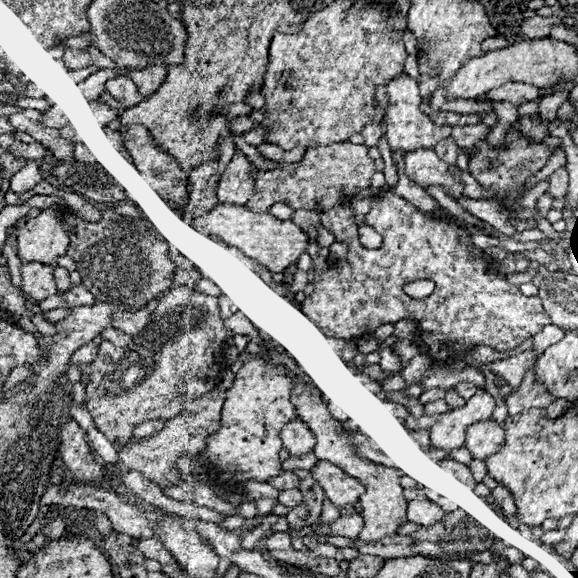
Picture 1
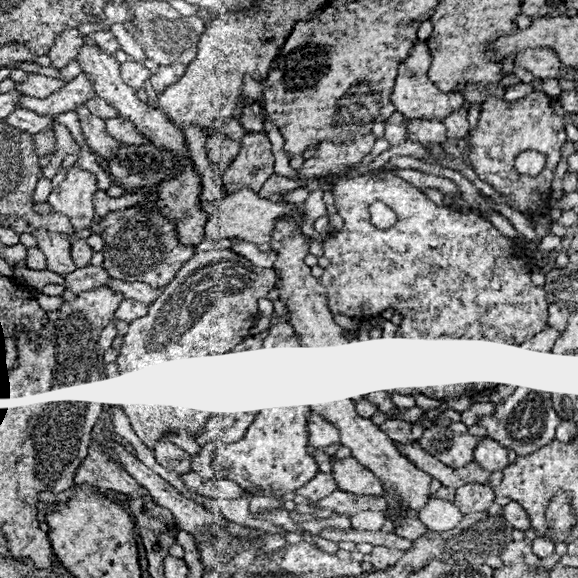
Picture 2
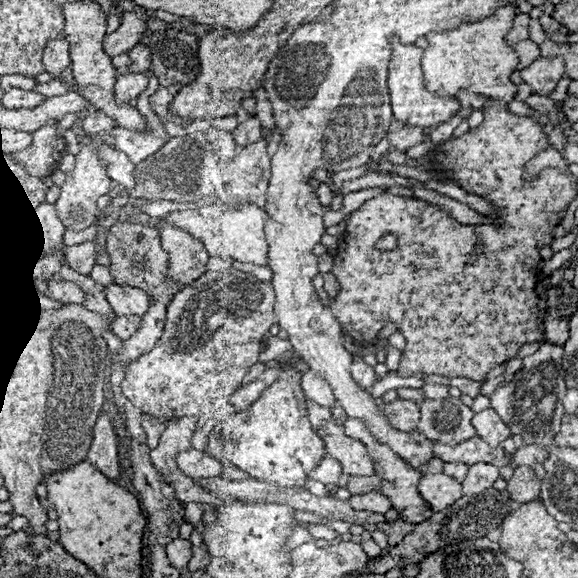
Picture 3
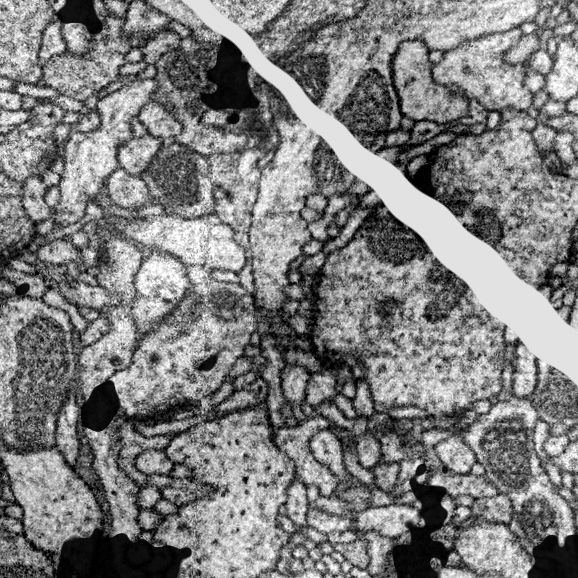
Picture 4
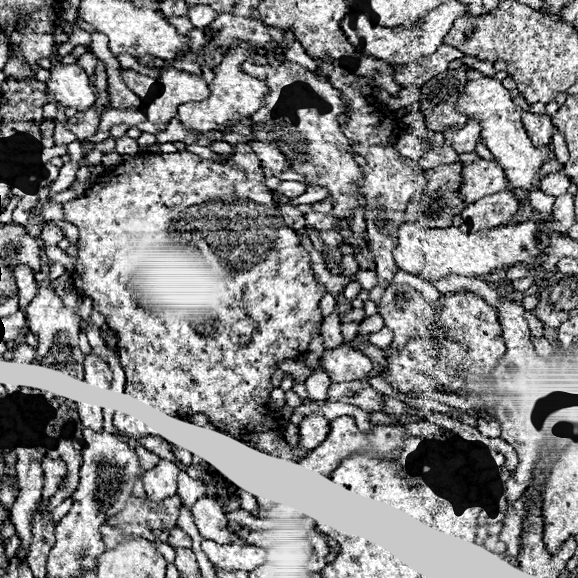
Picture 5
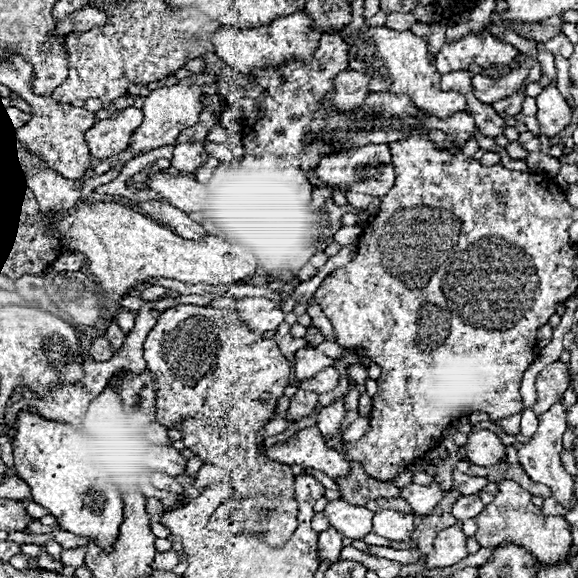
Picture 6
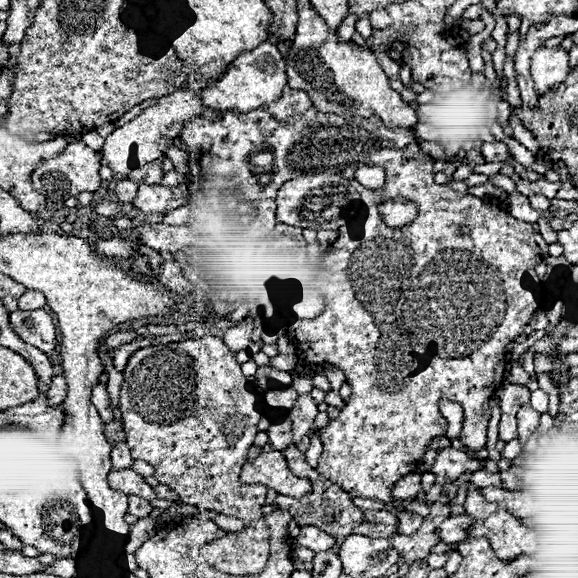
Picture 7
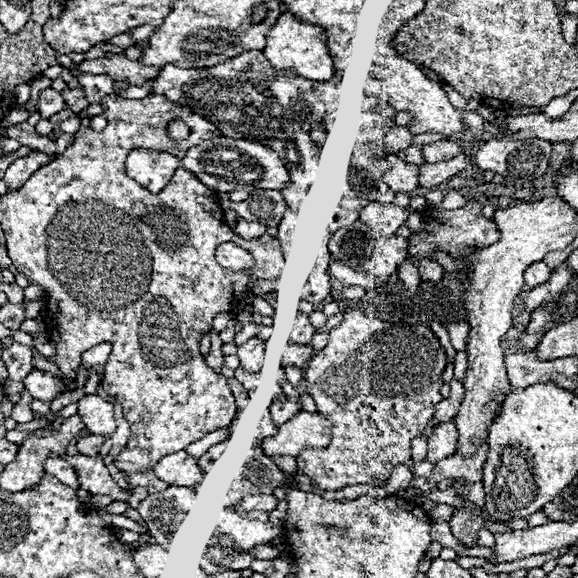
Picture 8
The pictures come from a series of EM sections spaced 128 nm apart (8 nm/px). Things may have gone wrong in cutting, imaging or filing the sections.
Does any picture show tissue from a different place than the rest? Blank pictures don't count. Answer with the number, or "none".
none

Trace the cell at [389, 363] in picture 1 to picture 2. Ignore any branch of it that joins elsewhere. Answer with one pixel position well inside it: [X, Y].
[405, 402]

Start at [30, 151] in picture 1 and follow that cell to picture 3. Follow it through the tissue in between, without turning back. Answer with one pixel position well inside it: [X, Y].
[10, 141]

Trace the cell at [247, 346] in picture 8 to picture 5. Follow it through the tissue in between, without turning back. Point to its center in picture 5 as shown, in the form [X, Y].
[313, 429]

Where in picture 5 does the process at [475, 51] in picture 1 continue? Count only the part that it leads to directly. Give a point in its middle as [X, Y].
[177, 87]

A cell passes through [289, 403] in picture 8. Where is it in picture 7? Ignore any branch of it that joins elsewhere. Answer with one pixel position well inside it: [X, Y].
[332, 510]

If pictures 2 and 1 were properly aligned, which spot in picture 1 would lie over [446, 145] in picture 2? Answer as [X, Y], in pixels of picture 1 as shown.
[431, 169]

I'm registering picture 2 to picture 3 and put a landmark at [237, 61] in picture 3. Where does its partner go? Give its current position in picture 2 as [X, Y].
[239, 55]

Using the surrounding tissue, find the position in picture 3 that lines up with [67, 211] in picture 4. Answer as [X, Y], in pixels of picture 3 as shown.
[78, 214]

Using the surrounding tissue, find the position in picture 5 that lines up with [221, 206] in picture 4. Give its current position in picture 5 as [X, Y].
[408, 206]

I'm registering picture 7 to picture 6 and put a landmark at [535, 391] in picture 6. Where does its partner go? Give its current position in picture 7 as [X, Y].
[506, 409]

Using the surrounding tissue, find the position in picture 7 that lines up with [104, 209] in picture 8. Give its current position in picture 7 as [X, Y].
[440, 259]

